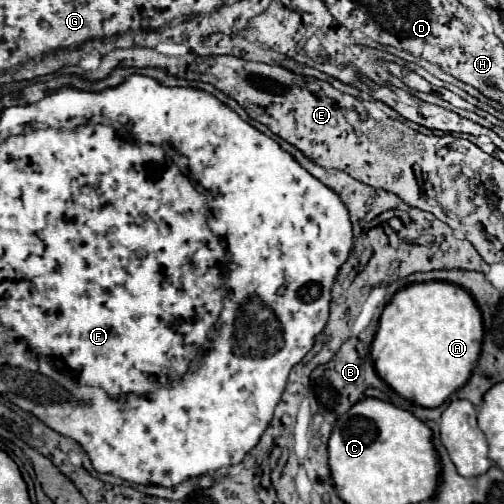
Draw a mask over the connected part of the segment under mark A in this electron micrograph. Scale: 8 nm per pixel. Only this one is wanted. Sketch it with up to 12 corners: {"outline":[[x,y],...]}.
{"outline":[[450,282],[384,308],[372,360],[406,400],[438,408],[478,360],[482,316]]}

